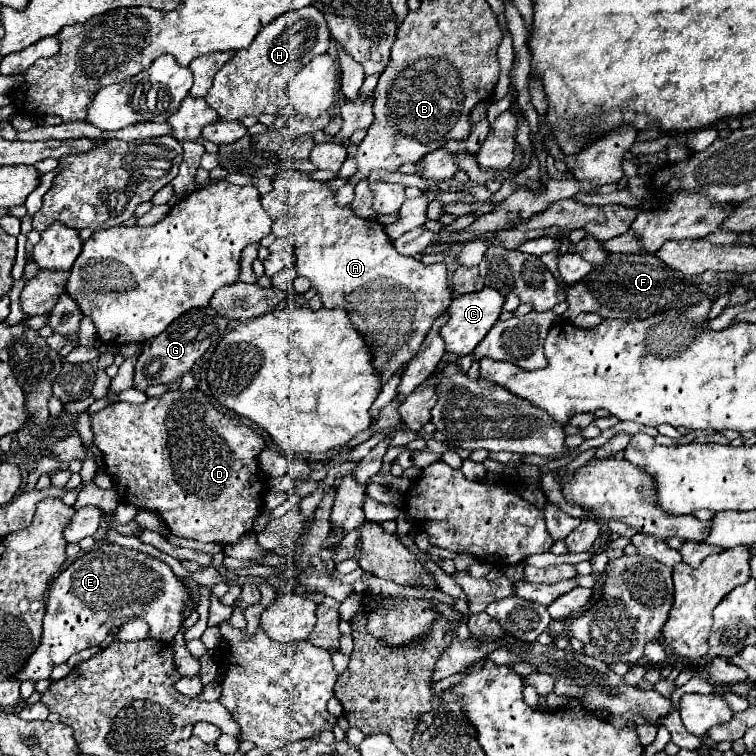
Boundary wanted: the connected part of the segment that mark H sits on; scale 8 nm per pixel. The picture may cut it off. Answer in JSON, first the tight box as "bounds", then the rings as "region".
{"bounds":[206,6,332,120],"region":[[[314,6],[286,12],[268,24],[246,50],[238,50],[236,56],[224,64],[224,68],[216,74],[212,90],[206,94],[206,102],[220,114],[222,120],[278,114],[278,110],[288,104],[288,94],[284,92],[284,88],[288,88],[288,80],[312,58],[326,54],[330,42],[332,36],[326,20]]]}

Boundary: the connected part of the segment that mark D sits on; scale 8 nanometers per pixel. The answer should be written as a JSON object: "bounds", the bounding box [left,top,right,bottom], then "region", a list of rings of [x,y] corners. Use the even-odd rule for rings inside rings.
{"bounds":[90,388,268,546],"region":[[[194,388],[194,390],[168,390],[166,394],[162,394],[158,398],[148,398],[144,404],[116,402],[116,404],[92,414],[90,416],[90,426],[92,426],[92,432],[94,432],[94,446],[104,456],[106,474],[112,478],[114,488],[120,496],[120,502],[134,504],[140,510],[152,510],[152,512],[160,514],[160,518],[166,522],[168,530],[174,536],[196,540],[196,542],[216,542],[216,544],[222,544],[222,546],[236,544],[244,534],[248,534],[252,530],[254,518],[260,514],[260,508],[264,506],[264,492],[268,490],[268,476],[258,466],[258,454],[266,448],[264,438],[258,432],[254,432],[250,426],[242,424],[238,416],[232,416],[232,414],[220,410],[218,406],[214,406],[214,402],[204,392],[200,392],[198,388]]]}

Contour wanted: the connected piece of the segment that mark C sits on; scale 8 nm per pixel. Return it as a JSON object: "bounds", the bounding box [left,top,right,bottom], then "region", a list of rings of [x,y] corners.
{"bounds":[442,288,504,356],"region":[[[482,288],[480,292],[472,292],[472,294],[462,294],[458,298],[452,300],[448,312],[450,312],[450,320],[448,324],[442,328],[442,338],[446,342],[446,352],[452,352],[456,356],[466,356],[470,354],[480,340],[490,332],[490,328],[498,322],[502,306],[504,306],[504,296],[494,290],[494,288]]]}

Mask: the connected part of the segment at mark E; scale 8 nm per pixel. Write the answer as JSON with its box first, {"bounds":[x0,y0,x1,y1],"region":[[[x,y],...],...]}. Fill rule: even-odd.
{"bounds":[14,544,188,682],"region":[[[104,544],[90,550],[52,580],[42,642],[14,678],[20,682],[50,678],[54,666],[88,646],[100,646],[114,626],[122,626],[132,618],[142,618],[150,624],[150,638],[172,642],[180,628],[184,602],[188,598],[186,584],[158,558],[136,550],[124,550],[118,544]]]}

